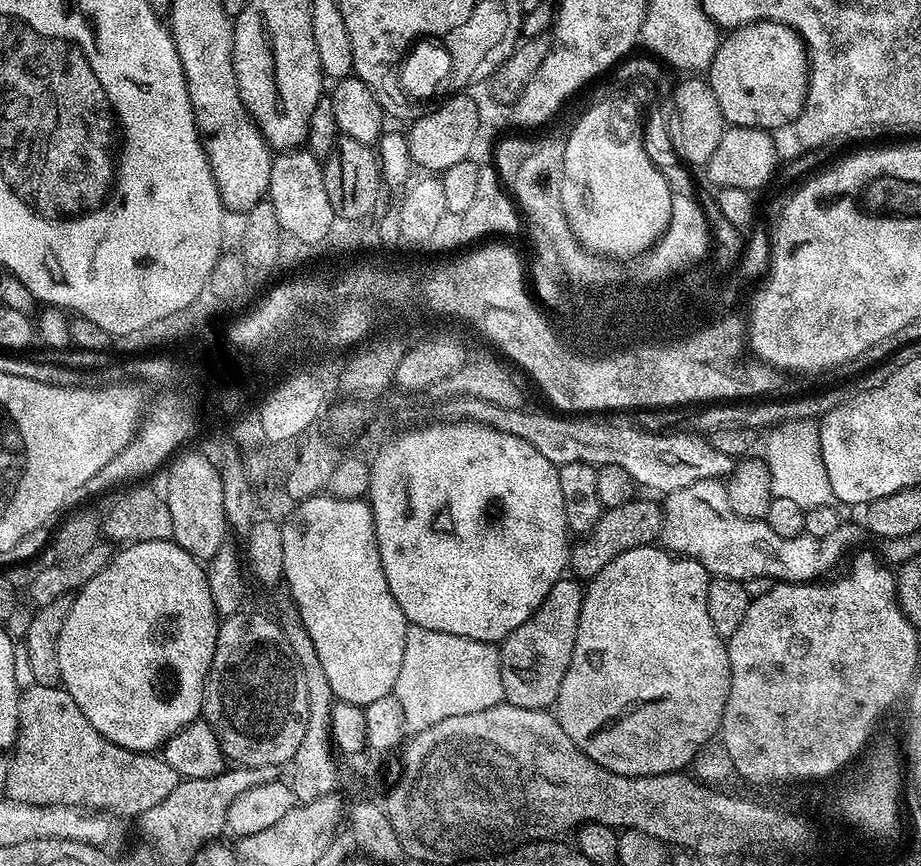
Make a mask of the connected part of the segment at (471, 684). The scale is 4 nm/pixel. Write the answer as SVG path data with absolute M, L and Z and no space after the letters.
M409 624L394 695L404 715L405 729L412 734L434 726L434 722L442 722L442 718L486 710L504 700L500 649L487 640L462 638L458 634Z

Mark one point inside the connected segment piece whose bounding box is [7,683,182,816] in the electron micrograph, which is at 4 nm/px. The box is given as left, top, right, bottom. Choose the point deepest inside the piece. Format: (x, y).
(58, 758)

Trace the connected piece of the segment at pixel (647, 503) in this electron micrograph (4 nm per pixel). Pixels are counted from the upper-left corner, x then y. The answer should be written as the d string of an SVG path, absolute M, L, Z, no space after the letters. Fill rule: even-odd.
M633 498L622 502L622 506L614 506L601 511L600 521L592 527L592 531L583 537L584 545L581 548L573 547L570 552L570 568L577 577L591 578L616 557L617 553L636 548L639 544L653 543L656 535L663 533L666 528L666 512L652 500Z

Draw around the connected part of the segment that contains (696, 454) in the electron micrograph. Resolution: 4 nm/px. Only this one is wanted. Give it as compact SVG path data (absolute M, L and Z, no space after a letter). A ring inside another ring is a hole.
M628 424L619 425L622 434L622 467L632 476L637 485L657 488L661 494L676 492L679 488L690 486L699 480L719 480L732 475L733 457L714 450L707 438L691 436L688 432L672 432L669 436L655 436Z

